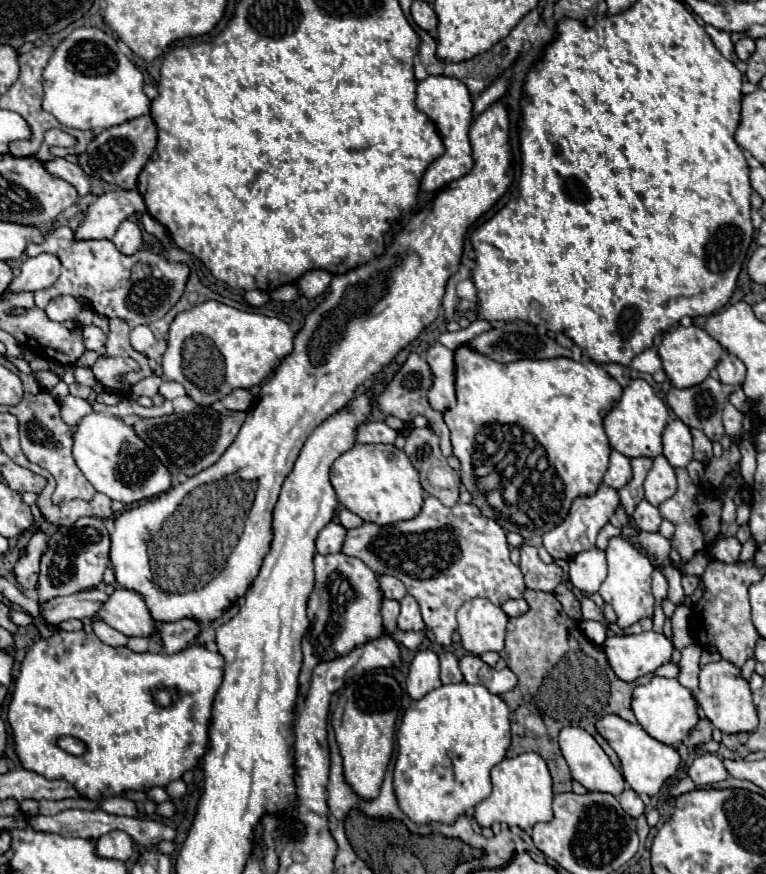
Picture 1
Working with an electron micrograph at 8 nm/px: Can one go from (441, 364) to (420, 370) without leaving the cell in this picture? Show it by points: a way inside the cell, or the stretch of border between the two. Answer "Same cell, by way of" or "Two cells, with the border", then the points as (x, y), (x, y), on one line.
Two cells, with the border (424, 356), (434, 374), (434, 383), (428, 393), (430, 405), (436, 411), (443, 412)

